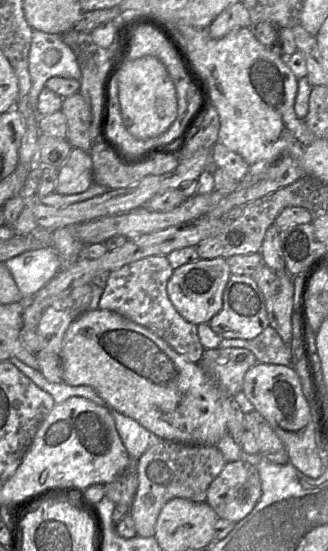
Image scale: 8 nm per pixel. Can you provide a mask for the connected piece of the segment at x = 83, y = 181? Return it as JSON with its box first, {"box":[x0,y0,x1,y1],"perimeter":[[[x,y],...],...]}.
{"box":[54,148,93,195],"perimeter":[[[73,148],[59,168],[57,186],[54,192],[72,195],[85,192],[93,181],[92,159],[89,152]]]}

